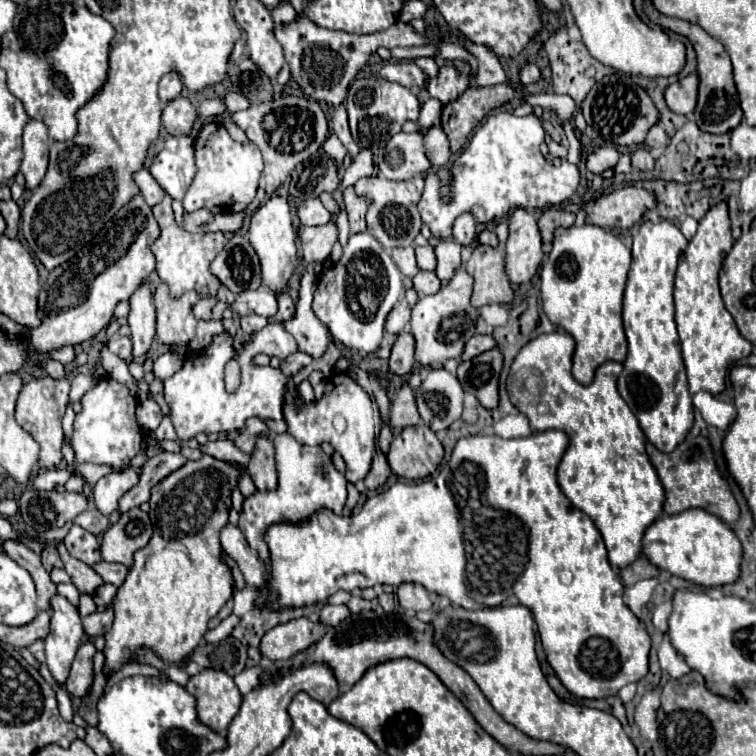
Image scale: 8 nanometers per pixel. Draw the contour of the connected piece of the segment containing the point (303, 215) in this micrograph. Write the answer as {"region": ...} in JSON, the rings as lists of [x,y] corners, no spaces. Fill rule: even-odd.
{"region":[[[306,200],[302,202],[302,206],[298,208],[298,218],[304,226],[322,226],[328,224],[332,214],[322,206],[322,202],[316,200]]]}

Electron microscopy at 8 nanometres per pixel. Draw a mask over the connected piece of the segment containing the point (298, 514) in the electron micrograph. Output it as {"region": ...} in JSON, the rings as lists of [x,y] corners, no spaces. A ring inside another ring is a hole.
{"region":[[[274,434],[276,448],[276,468],[278,468],[278,488],[276,492],[256,492],[244,500],[240,512],[240,530],[244,532],[248,546],[256,550],[264,566],[270,566],[270,552],[264,540],[266,530],[278,522],[304,522],[320,508],[328,508],[334,514],[342,514],[346,502],[346,478],[334,468],[332,458],[320,446],[304,446],[296,442],[290,434]]]}

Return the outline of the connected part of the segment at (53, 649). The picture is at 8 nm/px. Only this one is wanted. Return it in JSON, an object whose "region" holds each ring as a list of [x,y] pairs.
{"region":[[[62,596],[52,598],[52,626],[46,638],[46,666],[58,686],[66,684],[74,654],[82,644],[82,620],[78,610]]]}

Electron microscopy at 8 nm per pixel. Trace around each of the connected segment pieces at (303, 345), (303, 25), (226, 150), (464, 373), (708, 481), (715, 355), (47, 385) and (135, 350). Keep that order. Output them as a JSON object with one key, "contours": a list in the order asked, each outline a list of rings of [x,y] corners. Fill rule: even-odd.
{"contours":[[[[304,274],[300,278],[300,296],[296,304],[296,316],[284,324],[284,328],[288,328],[288,332],[298,342],[300,352],[310,354],[314,360],[324,356],[330,342],[324,324],[320,324],[320,320],[314,316],[310,308],[316,284],[318,284],[318,278],[314,274]]],[[[306,16],[296,18],[294,24],[276,28],[276,40],[284,48],[286,62],[292,72],[292,80],[302,88],[302,92],[314,100],[326,100],[328,104],[340,106],[350,80],[362,70],[362,66],[368,62],[370,54],[374,54],[380,46],[394,48],[394,46],[426,46],[428,38],[422,34],[416,34],[410,24],[396,22],[392,28],[384,32],[374,32],[372,36],[364,34],[346,34],[346,32],[334,32],[316,26]]],[[[208,124],[202,128],[194,142],[196,150],[196,178],[186,192],[182,204],[186,212],[196,212],[200,208],[208,208],[212,212],[228,212],[236,214],[246,210],[246,206],[254,200],[258,190],[258,178],[264,168],[260,150],[256,144],[238,144],[230,138],[228,130],[222,124]]],[[[494,348],[458,366],[458,380],[464,392],[474,394],[484,408],[498,406],[498,382],[504,366],[502,354]]],[[[688,436],[674,452],[664,454],[658,448],[654,448],[650,442],[646,444],[646,452],[664,484],[666,490],[666,514],[680,514],[690,508],[704,508],[706,512],[712,512],[720,516],[726,524],[734,524],[740,518],[740,506],[730,490],[728,480],[718,470],[710,440],[704,436]]],[[[718,204],[716,208],[712,208],[712,212],[708,212],[708,216],[704,216],[704,220],[700,220],[696,236],[690,240],[684,258],[680,258],[678,262],[674,304],[690,394],[696,394],[700,390],[714,396],[720,394],[726,388],[726,374],[730,366],[748,358],[752,352],[752,344],[738,332],[718,288],[718,270],[726,254],[732,250],[732,244],[734,238],[730,234],[728,206]]],[[[38,378],[38,380],[30,380],[28,384],[24,384],[20,396],[18,396],[18,404],[16,404],[16,422],[40,444],[40,458],[38,458],[38,466],[40,468],[56,468],[62,462],[62,416],[68,404],[68,390],[70,384],[68,380],[56,380],[56,378]]],[[[144,282],[130,300],[130,314],[128,324],[132,330],[132,356],[142,358],[148,354],[156,328],[154,328],[156,316],[154,316],[154,304],[152,304],[152,292],[148,288],[148,282]]]]}

